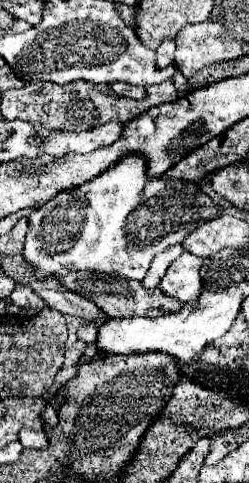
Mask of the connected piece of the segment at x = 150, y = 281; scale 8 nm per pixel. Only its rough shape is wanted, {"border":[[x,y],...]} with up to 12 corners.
{"border":[[181,245],[155,255],[143,285],[147,289],[161,283],[169,265],[183,253]]}

